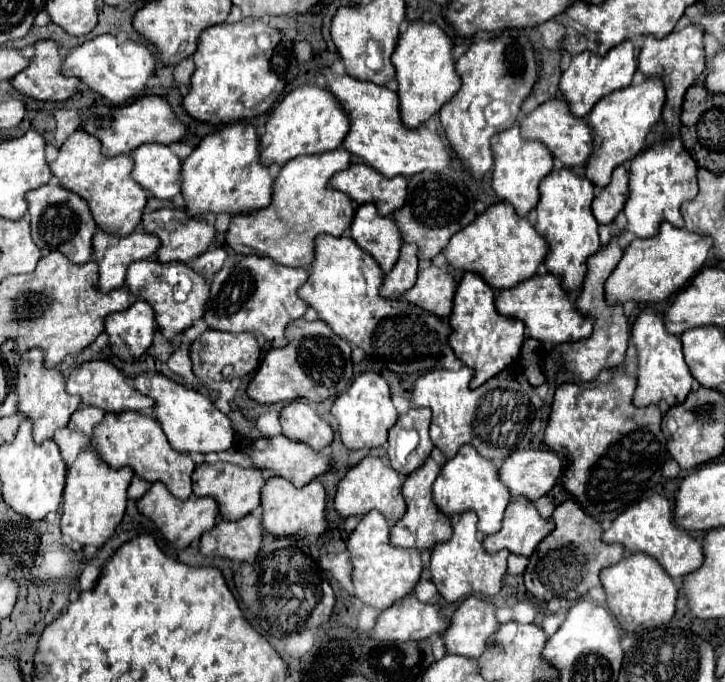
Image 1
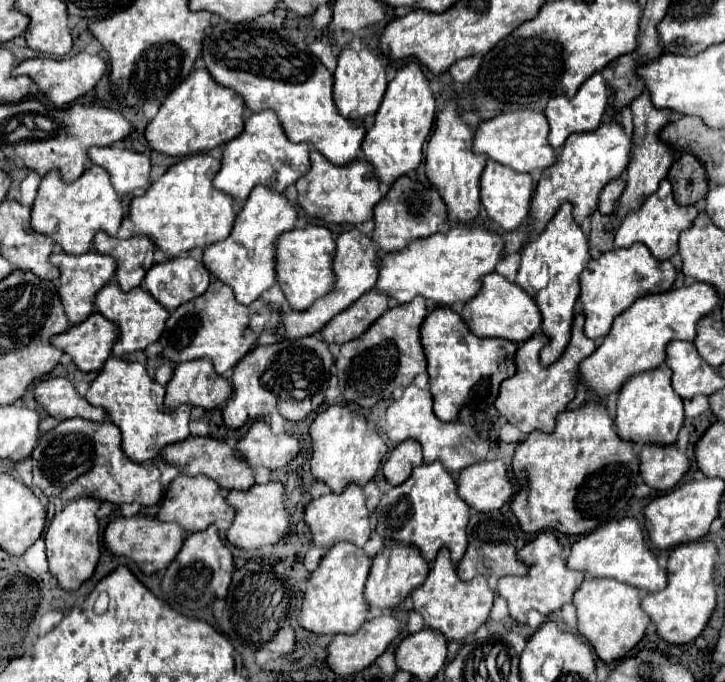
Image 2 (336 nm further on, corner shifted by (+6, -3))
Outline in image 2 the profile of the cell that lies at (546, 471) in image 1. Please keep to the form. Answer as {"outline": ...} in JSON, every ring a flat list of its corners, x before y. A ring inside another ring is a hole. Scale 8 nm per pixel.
{"outline":[[502,459,482,461,460,471,458,493,478,511,494,511,516,495,516,485,508,479]]}

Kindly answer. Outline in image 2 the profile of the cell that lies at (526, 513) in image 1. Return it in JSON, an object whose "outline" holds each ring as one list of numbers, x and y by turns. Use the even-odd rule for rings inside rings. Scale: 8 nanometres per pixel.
{"outline":[[474,511,468,523,468,549,458,563,458,577,462,581,470,581,476,575,526,575,528,565,518,559,516,555,516,531,514,527,504,519,502,513,494,511]]}

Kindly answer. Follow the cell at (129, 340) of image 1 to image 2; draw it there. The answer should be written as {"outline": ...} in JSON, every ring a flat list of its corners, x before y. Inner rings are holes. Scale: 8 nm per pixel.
{"outline":[[92,313,86,321,72,325,66,333,52,337,52,345,72,357,82,371,100,371,112,355,120,331,116,323,100,313]]}

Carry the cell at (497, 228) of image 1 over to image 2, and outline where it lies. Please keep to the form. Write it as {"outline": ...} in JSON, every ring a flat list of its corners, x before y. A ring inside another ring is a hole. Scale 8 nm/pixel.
{"outline":[[460,223,448,229,448,233,434,233,432,237,412,241,408,249,400,253,388,253,380,259,380,277,376,289,388,293,396,303,408,303,416,295,434,301,440,307,450,307,456,301,470,301,478,295,484,275,492,273,502,261,504,241,498,233,488,231,482,225]]}

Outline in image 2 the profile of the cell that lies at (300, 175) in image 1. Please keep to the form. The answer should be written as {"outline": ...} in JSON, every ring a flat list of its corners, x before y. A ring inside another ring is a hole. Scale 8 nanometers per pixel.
{"outline":[[260,185,246,199,242,211,236,217,232,233,224,241,212,243,204,251,202,261,222,283,234,289,234,295,240,303,248,305,276,283,276,241,280,233,292,231,296,221,296,205,290,203,284,193,276,193,274,187]]}

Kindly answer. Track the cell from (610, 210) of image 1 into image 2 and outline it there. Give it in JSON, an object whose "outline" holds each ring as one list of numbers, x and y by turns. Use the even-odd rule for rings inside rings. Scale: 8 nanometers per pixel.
{"outline":[[612,179,612,181,602,189,602,193,600,193,598,211,600,211,602,215,610,215,610,213,614,211,616,203,618,203,622,191,624,191,624,181,622,181,622,179]]}

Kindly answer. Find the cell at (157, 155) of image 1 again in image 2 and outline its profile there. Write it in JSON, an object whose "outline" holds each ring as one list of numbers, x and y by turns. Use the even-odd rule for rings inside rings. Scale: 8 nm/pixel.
{"outline":[[92,147,88,155,92,163,104,167,110,173,118,195,146,191,150,187,152,163,146,155,120,147]]}

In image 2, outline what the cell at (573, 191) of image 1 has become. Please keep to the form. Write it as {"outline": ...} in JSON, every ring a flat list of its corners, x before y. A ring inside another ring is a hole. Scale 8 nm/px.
{"outline":[[564,203,556,215,546,223,544,231,528,241,522,251,522,263,516,283,530,293,542,313,542,331,550,337,550,345,542,349,540,361,550,365,566,349,570,341,570,325,574,319,574,305,580,297,580,275,592,259,588,253,588,237,572,217,572,203]]}

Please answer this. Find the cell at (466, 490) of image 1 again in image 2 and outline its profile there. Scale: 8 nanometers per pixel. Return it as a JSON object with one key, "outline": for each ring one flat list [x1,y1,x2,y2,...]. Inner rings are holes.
{"outline":[[440,461,424,463,416,467,408,481,392,487,380,505,374,509,376,527,374,531,382,537,390,537,394,541,416,545,426,561,434,561,440,547,448,547,452,561,458,563,468,547,466,525,470,521,470,507,458,495,458,483,448,469]]}

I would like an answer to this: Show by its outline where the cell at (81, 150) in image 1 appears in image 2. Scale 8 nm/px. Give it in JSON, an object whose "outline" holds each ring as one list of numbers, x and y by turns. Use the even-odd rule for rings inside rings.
{"outline":[[90,165,74,183,62,181,58,169,48,171,40,183,36,201,32,205,32,229,50,235,66,253,72,255,88,253,92,249,92,239,98,231,116,235,122,217,122,201,114,191,106,169,100,169,98,165]]}

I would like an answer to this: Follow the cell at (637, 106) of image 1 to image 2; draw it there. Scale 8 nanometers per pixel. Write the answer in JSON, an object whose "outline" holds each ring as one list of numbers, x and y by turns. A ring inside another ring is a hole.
{"outline":[[618,121,602,123,596,131,590,133,572,133,558,155,558,163,544,169,536,185,530,213,534,221,530,237,536,237,536,233,540,233,540,229,548,223,548,217,552,217,552,213,556,213,558,205,562,205,564,201,570,201,574,205,574,217,578,223,582,223,584,217,592,215,602,187,608,181,622,175,622,171,630,163,630,155,632,155,632,137,624,131,624,125]]}

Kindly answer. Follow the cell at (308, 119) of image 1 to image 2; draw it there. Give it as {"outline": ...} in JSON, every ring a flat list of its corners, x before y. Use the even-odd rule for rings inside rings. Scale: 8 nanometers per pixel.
{"outline":[[260,111,260,113,248,113,244,119,244,131,228,141,224,145,224,157,222,157,222,167,220,173,214,177,214,185,230,193,236,199,246,199,250,191,256,185,266,185,272,181,276,173,276,183,274,187,278,191,284,191,288,185,296,183,302,175,308,173,310,169,310,159,308,159,308,145,306,143,292,143,288,141,282,123,274,111]]}

